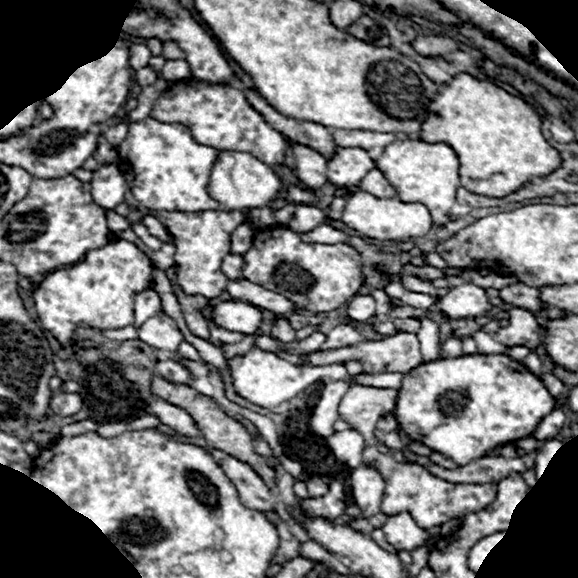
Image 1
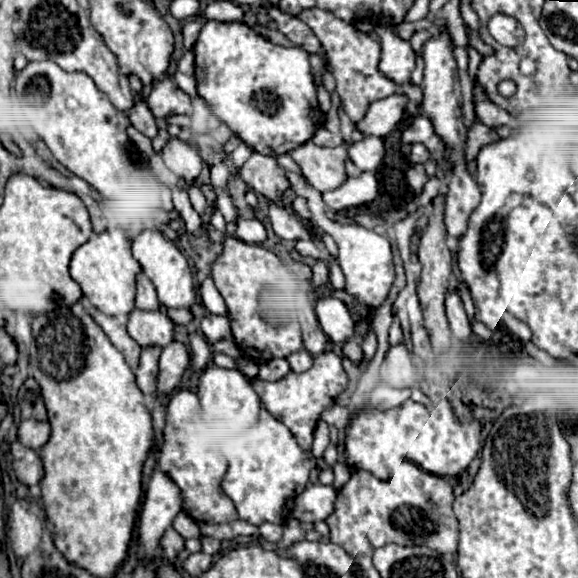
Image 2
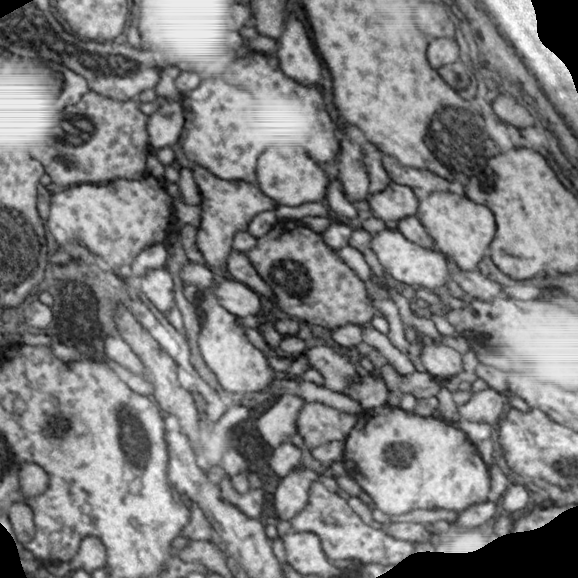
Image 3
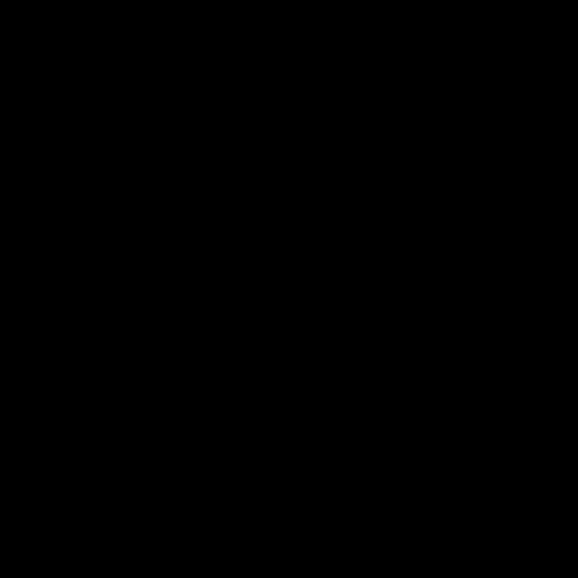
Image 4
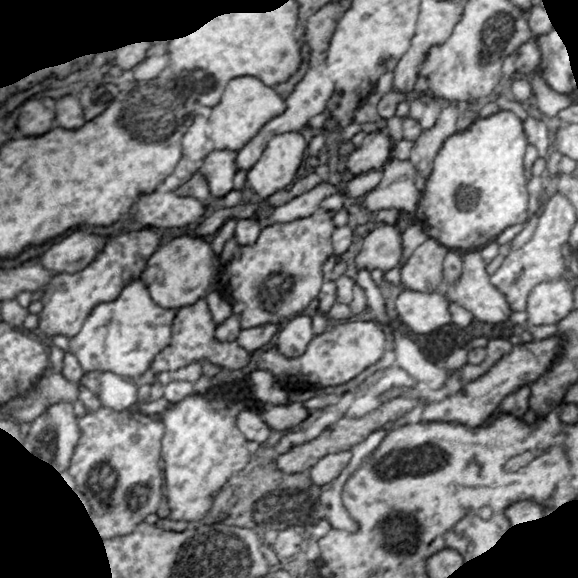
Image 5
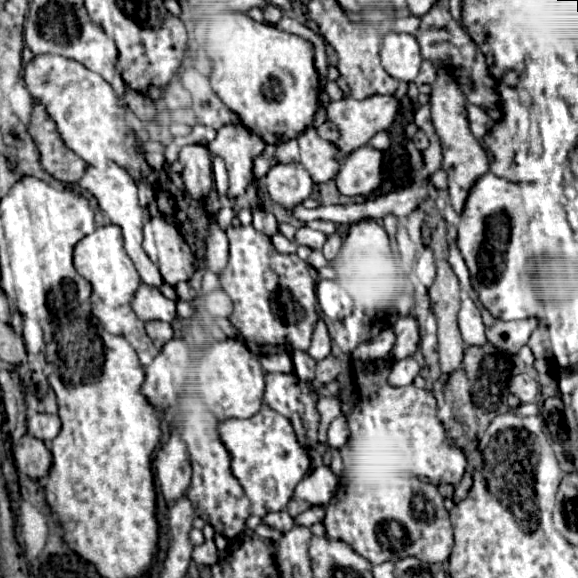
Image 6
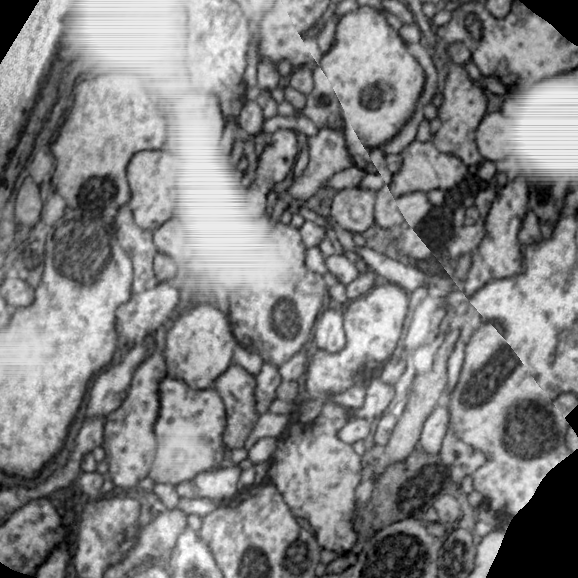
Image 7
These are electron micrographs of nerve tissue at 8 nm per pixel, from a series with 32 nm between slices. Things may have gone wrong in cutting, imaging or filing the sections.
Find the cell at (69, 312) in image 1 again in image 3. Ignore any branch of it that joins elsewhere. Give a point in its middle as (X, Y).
(115, 220)

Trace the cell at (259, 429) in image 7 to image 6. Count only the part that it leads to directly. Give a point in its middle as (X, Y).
(330, 408)

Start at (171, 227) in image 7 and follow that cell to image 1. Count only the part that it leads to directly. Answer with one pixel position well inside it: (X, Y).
(348, 167)

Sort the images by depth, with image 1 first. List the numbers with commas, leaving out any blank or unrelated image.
1, 2, 3, 5, 6, 7

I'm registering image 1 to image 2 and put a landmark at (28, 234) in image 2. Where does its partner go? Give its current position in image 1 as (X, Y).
(501, 134)

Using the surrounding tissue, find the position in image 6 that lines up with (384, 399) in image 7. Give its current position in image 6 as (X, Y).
(414, 327)

